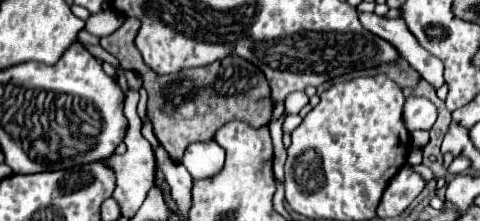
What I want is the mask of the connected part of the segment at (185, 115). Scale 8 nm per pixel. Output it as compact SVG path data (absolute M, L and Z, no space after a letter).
M126 18L124 24L110 36L104 36L100 44L104 50L116 56L124 68L132 68L142 76L144 88L148 92L148 118L154 126L154 134L176 164L182 162L188 144L212 140L216 130L232 120L242 120L252 128L260 128L270 120L272 102L268 82L264 74L248 60L230 56L222 62L214 62L202 68L158 76L136 54L132 32L136 32L136 20Z

